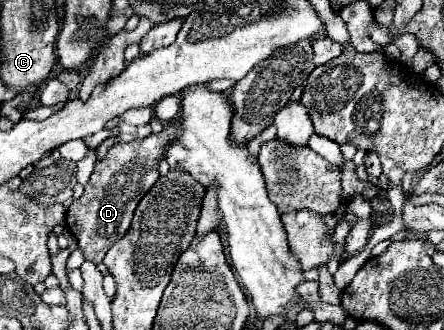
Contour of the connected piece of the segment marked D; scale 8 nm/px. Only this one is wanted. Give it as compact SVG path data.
M168 121L164 123L162 133L152 133L146 139L134 139L130 143L116 143L110 147L106 159L96 163L94 173L84 185L84 195L72 201L66 213L66 225L82 247L86 261L96 265L102 263L110 245L128 231L134 209L160 177L158 161L166 155L168 145L176 139L178 127L178 121Z

